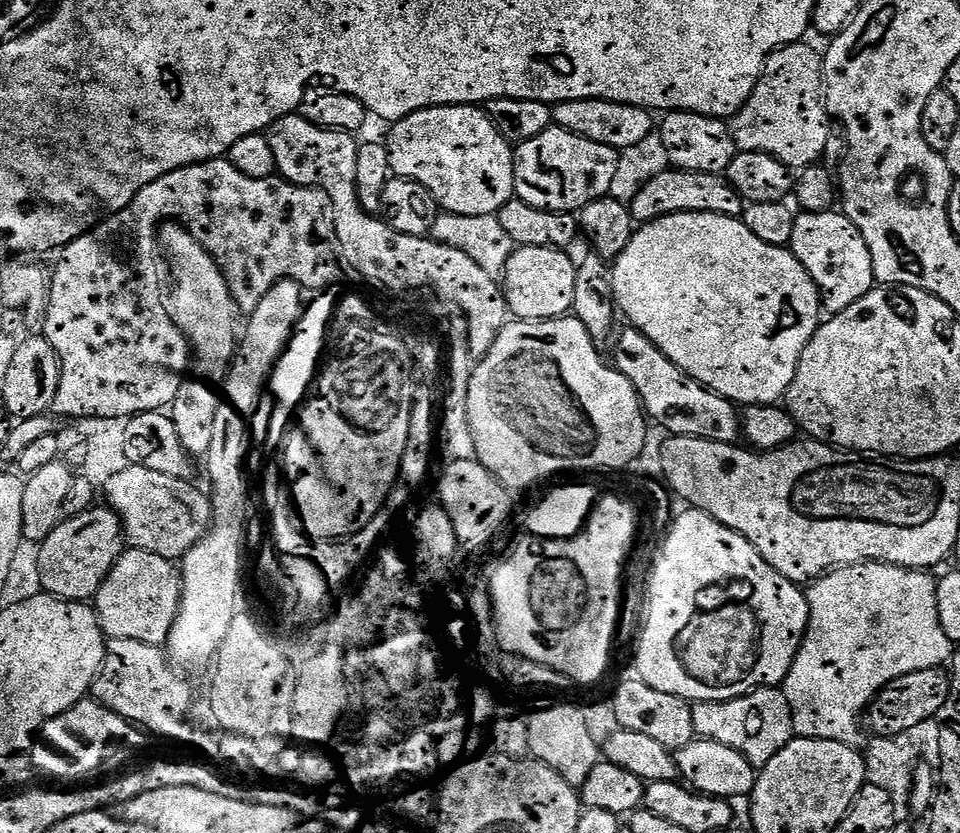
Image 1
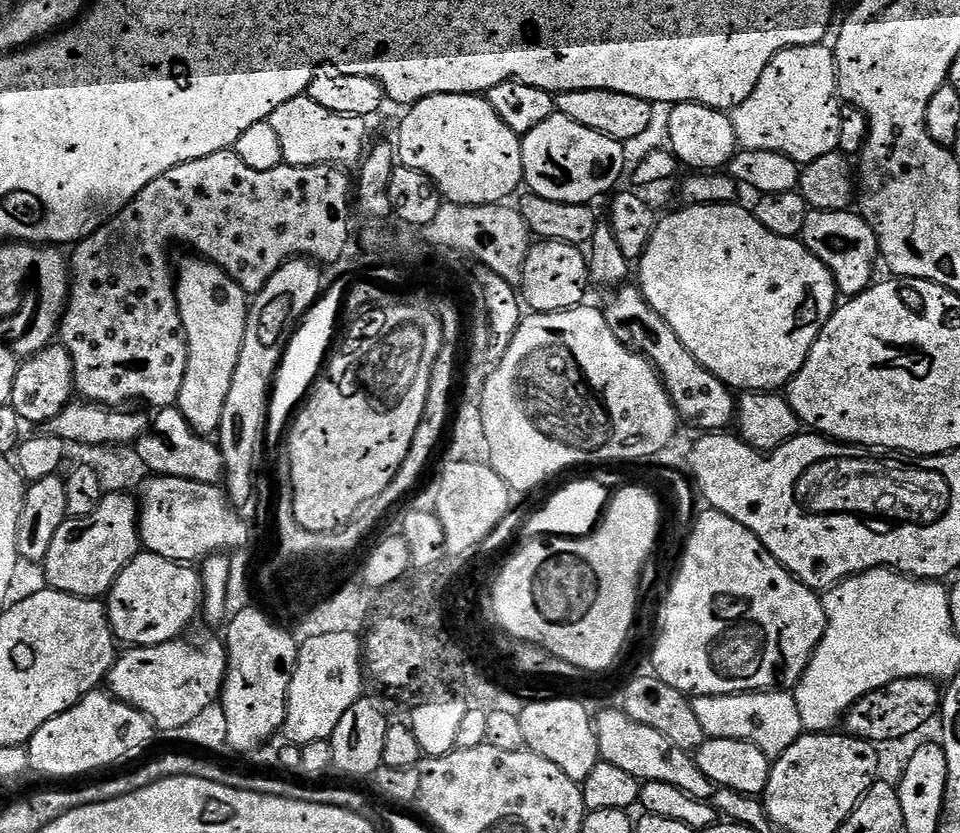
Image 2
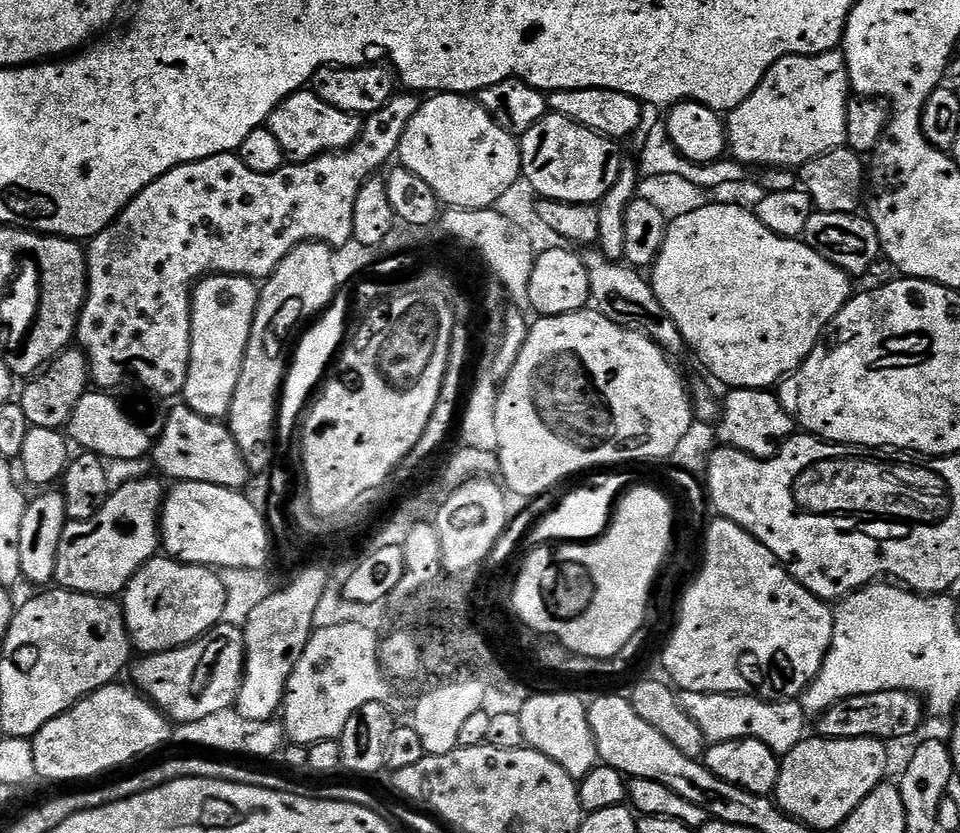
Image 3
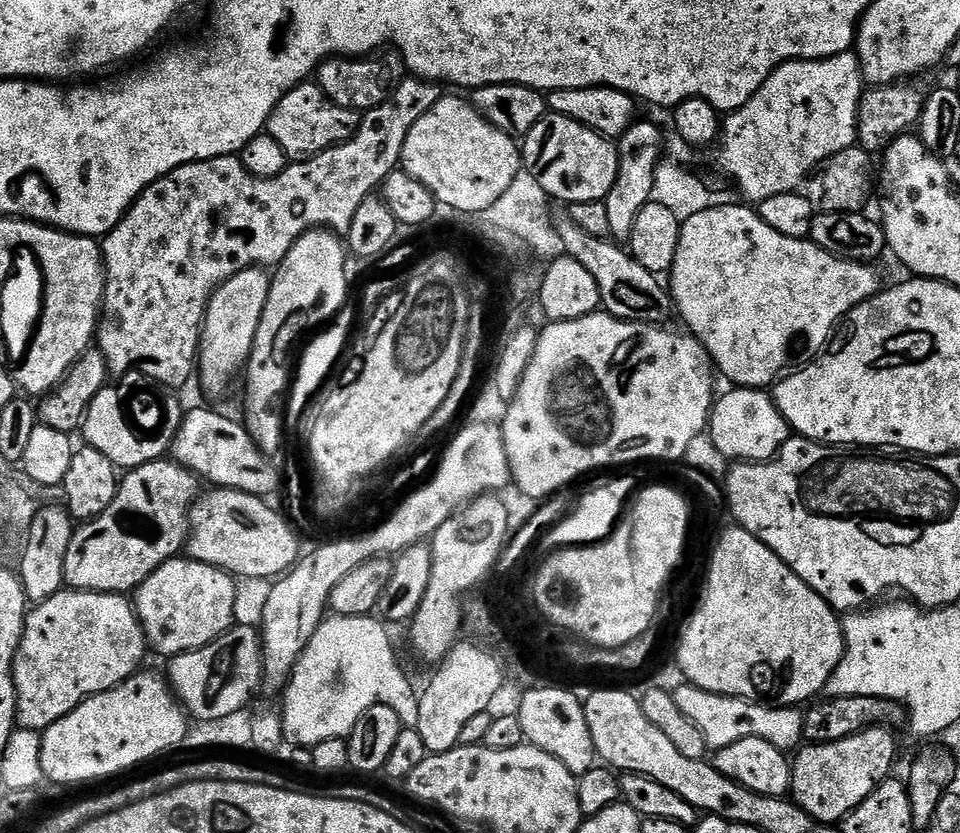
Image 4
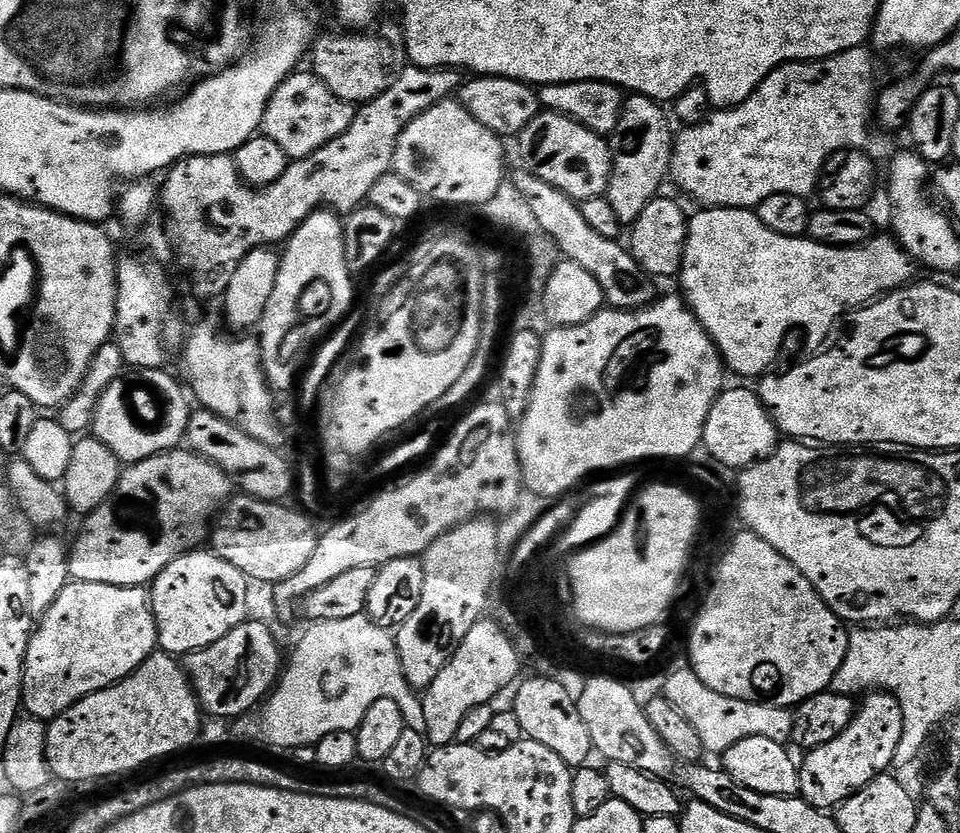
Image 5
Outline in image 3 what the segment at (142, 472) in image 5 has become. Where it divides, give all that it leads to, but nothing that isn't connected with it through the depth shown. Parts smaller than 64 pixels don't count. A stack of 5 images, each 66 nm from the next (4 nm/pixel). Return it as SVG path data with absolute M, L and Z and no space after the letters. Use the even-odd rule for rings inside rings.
M145 478L128 481L109 495L108 501L94 514L94 518L73 520L62 530L62 542L58 542L58 566L55 583L66 592L81 592L87 596L116 598L134 578L134 574L147 560L151 560L162 548L162 509L166 488L159 479Z

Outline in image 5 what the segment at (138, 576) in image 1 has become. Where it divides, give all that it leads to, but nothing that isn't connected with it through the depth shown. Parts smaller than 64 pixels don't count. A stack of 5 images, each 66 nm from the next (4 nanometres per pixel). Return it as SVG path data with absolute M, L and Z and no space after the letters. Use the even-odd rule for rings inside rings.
M193 550L174 558L150 585L150 605L159 651L183 658L189 652L218 642L218 638L226 638L230 630L248 619L248 583L248 577L238 570L238 566L230 566L230 562L218 558L211 550Z

